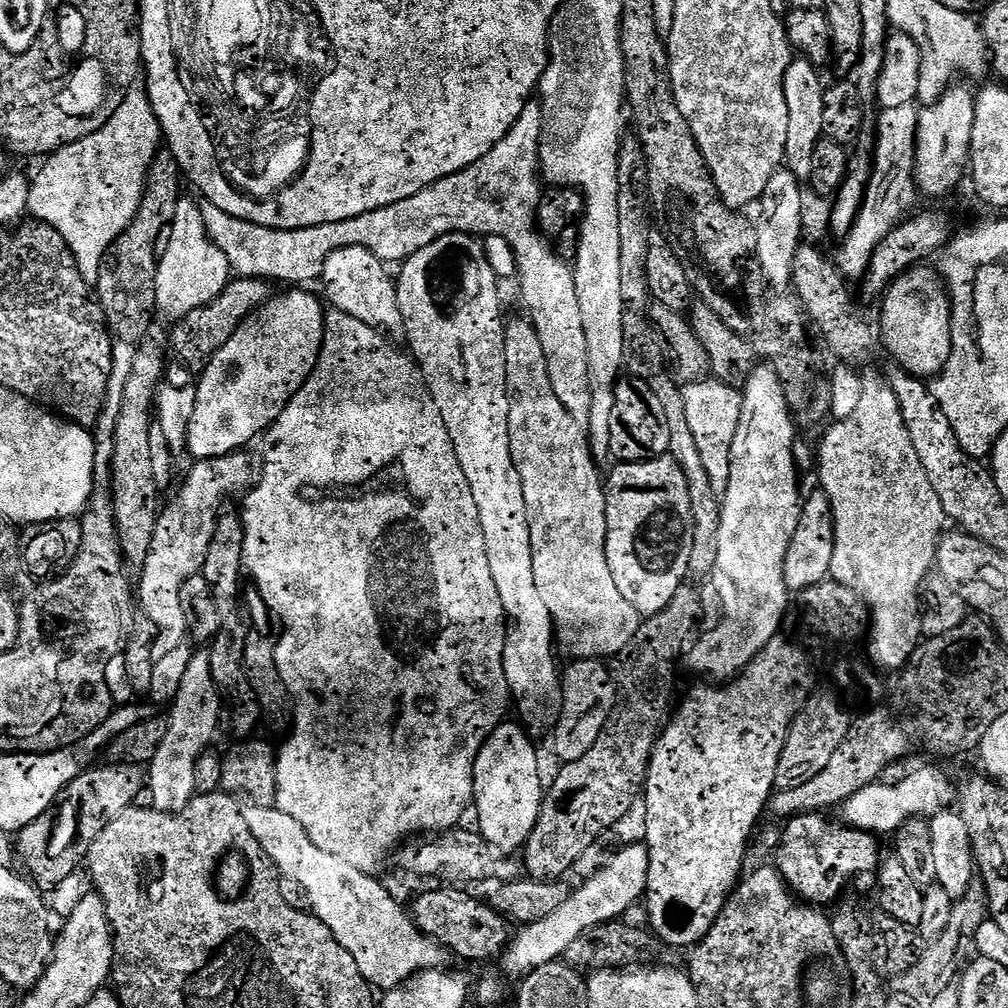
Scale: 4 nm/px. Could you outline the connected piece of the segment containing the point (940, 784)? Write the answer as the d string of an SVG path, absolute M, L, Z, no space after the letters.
M913 767L898 786L886 786L879 782L866 786L854 794L842 806L843 823L849 828L860 828L864 832L895 834L906 821L913 818L931 818L951 809L954 804L954 784L940 768Z

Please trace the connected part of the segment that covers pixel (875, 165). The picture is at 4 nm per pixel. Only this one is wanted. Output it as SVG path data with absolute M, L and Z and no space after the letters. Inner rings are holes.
M912 104L885 108L879 113L880 129L874 132L874 159L872 161L872 181L868 183L868 193L862 210L854 226L843 237L840 253L834 256L845 277L863 277L868 263L872 261L874 250L886 234L890 234L913 211L918 189L916 186L916 127L918 112Z

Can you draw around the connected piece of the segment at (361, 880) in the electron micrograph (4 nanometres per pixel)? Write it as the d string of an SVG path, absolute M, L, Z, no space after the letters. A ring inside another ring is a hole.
M248 802L242 811L250 834L254 834L259 851L276 864L276 871L306 889L310 894L311 911L328 927L330 934L358 962L358 970L376 990L391 990L413 979L421 972L436 970L446 957L445 949L424 935L411 915L376 881L375 875L354 870L354 866L318 850L290 814L282 814L275 806L267 808Z

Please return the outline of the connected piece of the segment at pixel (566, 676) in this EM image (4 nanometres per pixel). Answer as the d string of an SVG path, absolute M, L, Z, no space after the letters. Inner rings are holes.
M572 660L568 669L562 672L562 703L555 721L556 756L560 762L569 764L598 742L602 730L612 719L618 703L616 682L612 679L609 665L600 660Z

